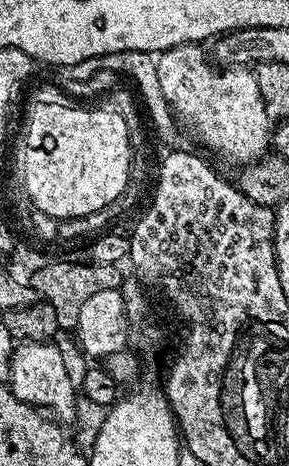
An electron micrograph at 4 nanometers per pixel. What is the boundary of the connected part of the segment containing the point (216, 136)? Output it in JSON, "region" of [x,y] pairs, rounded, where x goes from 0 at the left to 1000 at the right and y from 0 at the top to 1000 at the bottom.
{"region":[[[696,92],[682,94],[626,94],[606,103],[585,103],[574,112],[543,114],[540,120],[540,152],[550,159],[554,167],[554,187],[567,197],[567,210],[578,212],[578,219],[588,223],[588,230],[612,255],[647,266],[734,324],[744,326],[754,335],[772,335],[782,343],[799,343],[810,350],[810,356],[848,356],[858,352],[875,352],[882,343],[903,343],[910,335],[924,333],[927,320],[941,309],[941,242],[924,236],[913,227],[913,210],[900,210],[900,185],[886,176],[875,152],[851,142],[744,142],[734,135],[730,122],[720,118],[716,105],[713,112]]]}

